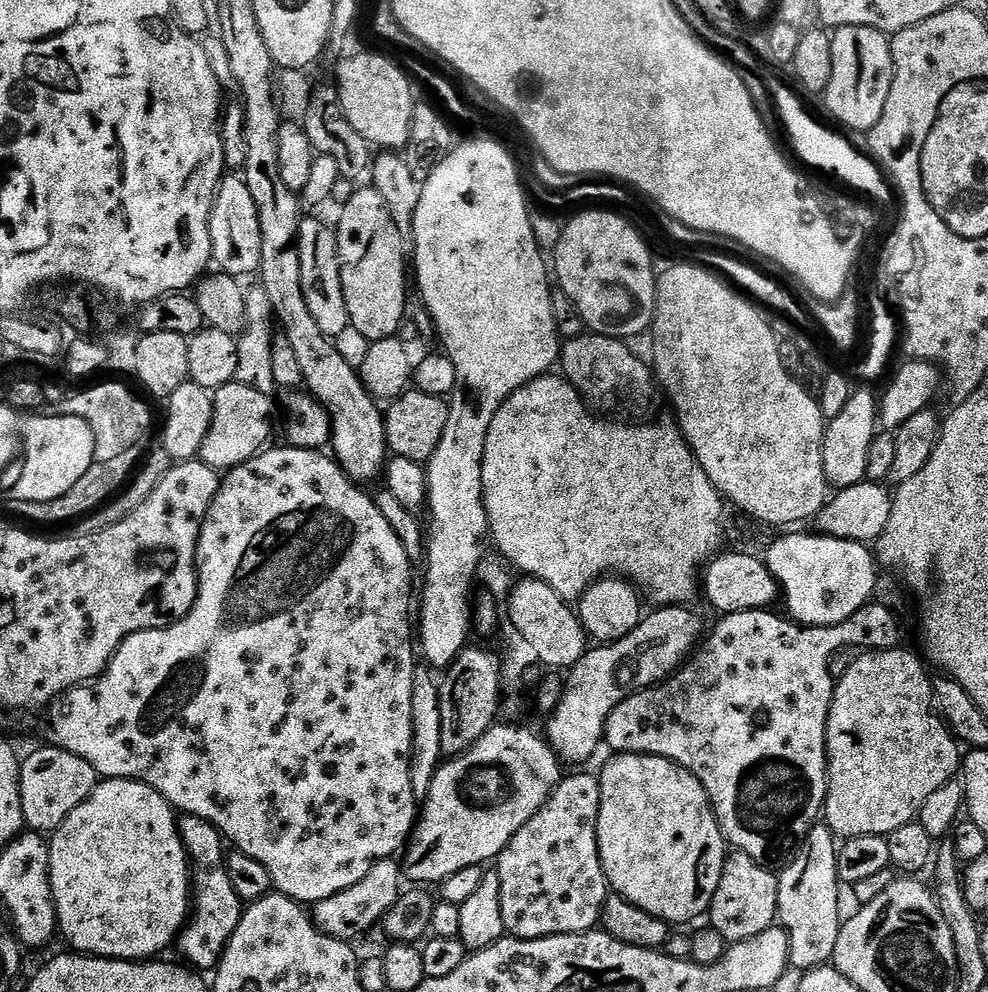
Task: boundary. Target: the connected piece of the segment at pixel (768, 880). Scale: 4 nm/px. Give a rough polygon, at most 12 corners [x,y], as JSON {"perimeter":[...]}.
{"perimeter":[[733,851],[710,927],[737,944],[777,923],[779,875]]}

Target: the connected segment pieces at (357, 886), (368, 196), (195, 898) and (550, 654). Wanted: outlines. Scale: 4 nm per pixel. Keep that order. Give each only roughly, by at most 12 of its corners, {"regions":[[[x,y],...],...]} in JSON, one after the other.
{"regions":[[[379,860],[362,882],[318,902],[318,931],[356,942],[402,895],[402,868]],[[372,186],[334,231],[347,323],[396,336],[409,304],[406,253]],[[181,815],[192,906],[178,949],[215,969],[242,902],[230,886],[226,841]],[[515,581],[512,630],[548,668],[590,647],[580,617],[546,582]]]}

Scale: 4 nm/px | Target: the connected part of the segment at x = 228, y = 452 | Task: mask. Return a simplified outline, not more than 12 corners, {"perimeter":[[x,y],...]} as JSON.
{"perimeter":[[233,382],[212,392],[198,457],[231,470],[269,447],[269,393]]}

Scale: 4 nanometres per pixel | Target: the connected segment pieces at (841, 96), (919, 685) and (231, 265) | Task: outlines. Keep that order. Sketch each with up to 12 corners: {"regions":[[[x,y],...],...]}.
{"regions":[[[871,26],[831,33],[822,100],[867,134],[892,85],[892,41]],[[919,655],[835,681],[823,823],[913,823],[962,768]],[[228,174],[210,214],[215,267],[259,273],[262,226],[243,175]]]}

